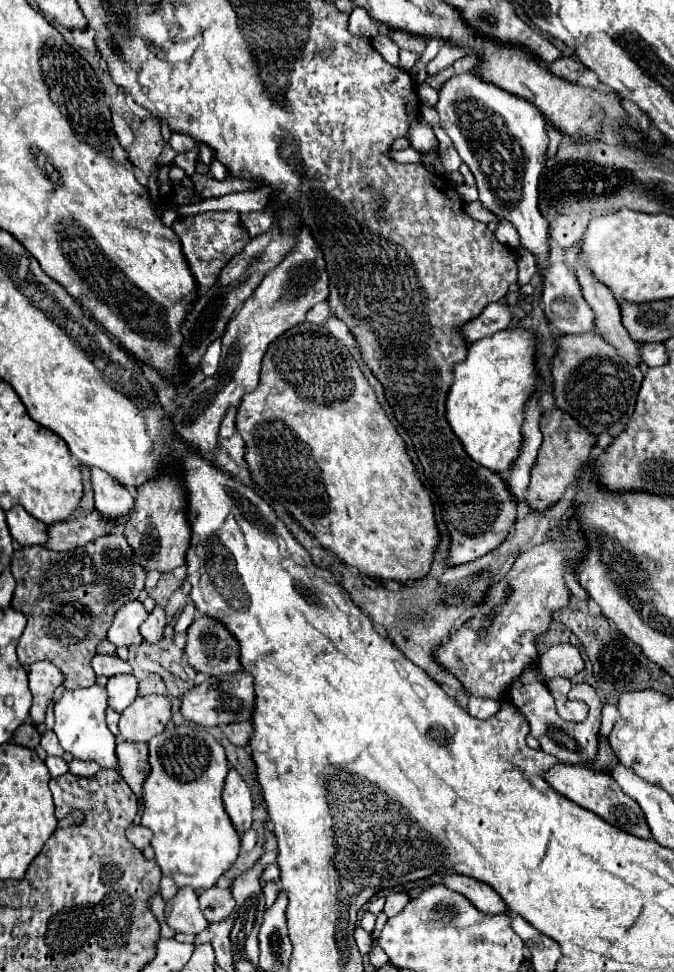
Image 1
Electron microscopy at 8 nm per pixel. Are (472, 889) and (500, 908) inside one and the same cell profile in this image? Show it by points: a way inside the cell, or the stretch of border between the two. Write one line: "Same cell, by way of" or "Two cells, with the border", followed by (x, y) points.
Same cell, by way of (485, 901)

